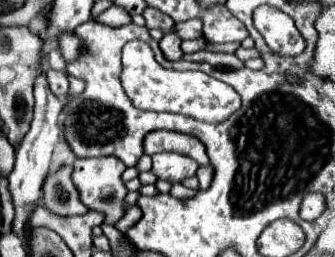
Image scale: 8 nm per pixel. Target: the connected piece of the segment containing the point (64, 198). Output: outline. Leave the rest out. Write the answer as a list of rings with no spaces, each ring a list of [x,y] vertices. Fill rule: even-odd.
[[[63,165],[59,171],[51,171],[43,183],[43,203],[47,209],[59,215],[83,215],[87,209],[79,201],[79,193],[71,183],[71,167]]]

